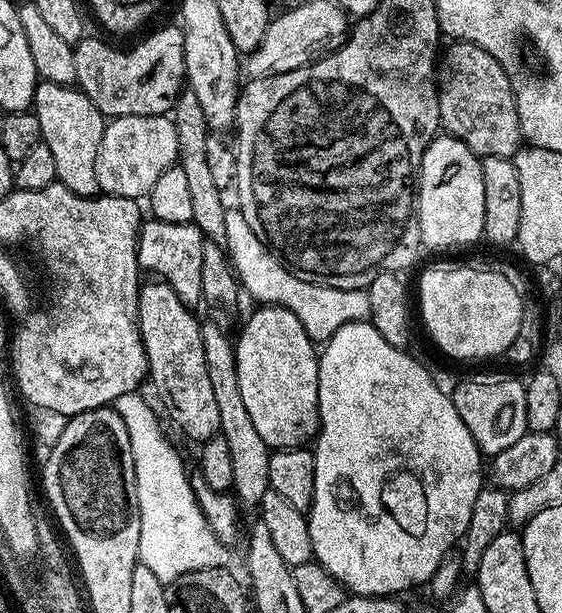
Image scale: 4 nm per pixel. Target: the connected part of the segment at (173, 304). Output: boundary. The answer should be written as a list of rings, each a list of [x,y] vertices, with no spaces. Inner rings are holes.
[[[156,279],[154,283],[146,282],[139,288],[138,314],[136,316],[139,328],[139,338],[142,350],[146,354],[148,377],[168,411],[175,425],[196,443],[206,442],[219,432],[220,411],[217,408],[216,397],[213,396],[212,381],[209,380],[208,367],[205,364],[204,343],[201,322],[197,320],[194,311],[183,304],[173,291],[169,282]]]

